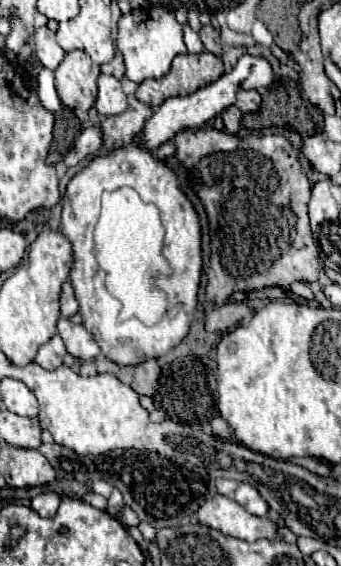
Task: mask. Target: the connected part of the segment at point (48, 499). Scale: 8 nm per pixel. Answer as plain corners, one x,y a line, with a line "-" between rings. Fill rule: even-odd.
44,492
32,498
32,508
42,516
42,518
54,518
58,506
60,506
62,496
56,492

